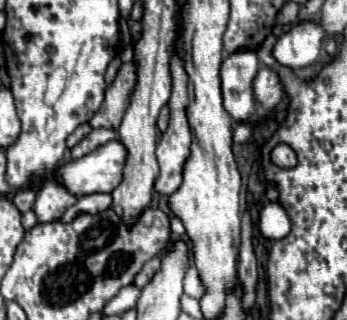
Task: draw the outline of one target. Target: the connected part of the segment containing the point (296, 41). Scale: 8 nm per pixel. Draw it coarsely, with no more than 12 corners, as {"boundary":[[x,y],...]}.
{"boundary":[[298,21],[278,37],[274,57],[290,69],[318,59],[320,21]]}

